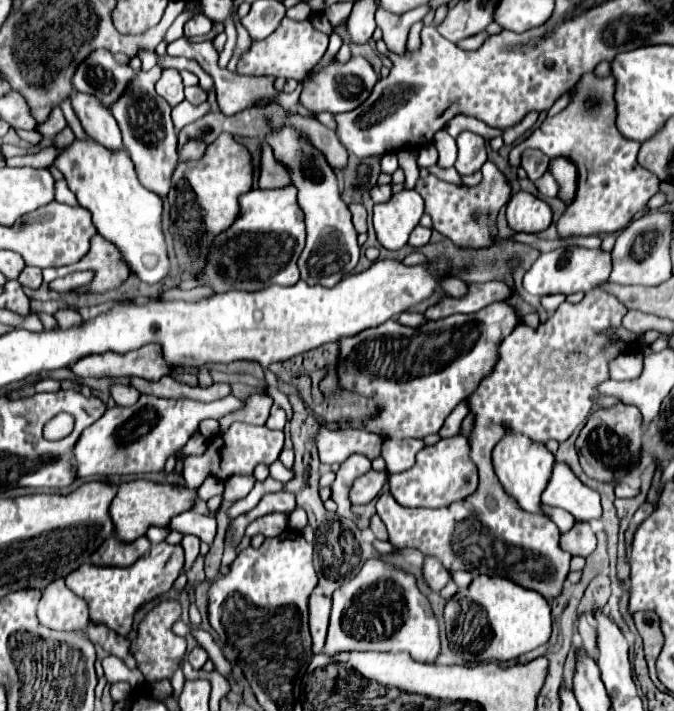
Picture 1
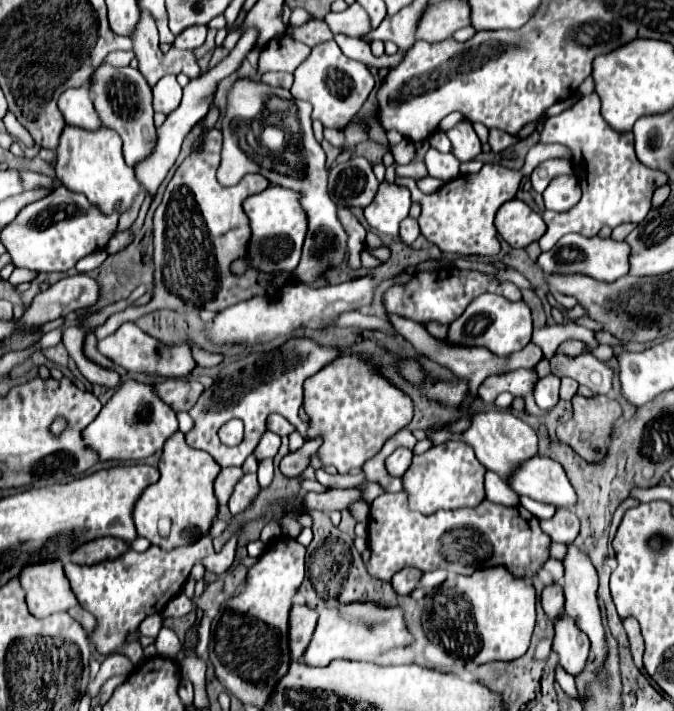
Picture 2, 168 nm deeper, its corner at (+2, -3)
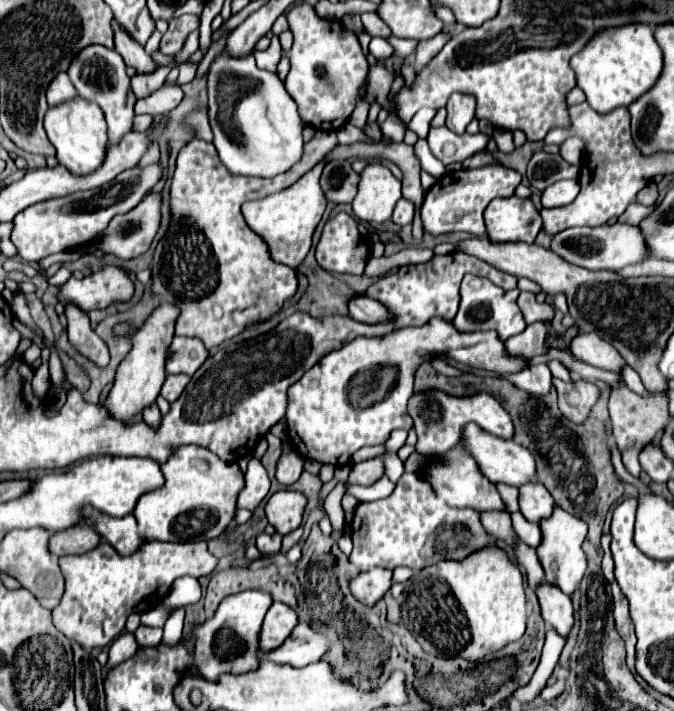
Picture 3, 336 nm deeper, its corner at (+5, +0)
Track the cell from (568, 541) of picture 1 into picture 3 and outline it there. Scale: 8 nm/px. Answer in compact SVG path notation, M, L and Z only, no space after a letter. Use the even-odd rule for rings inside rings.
M536 482L536 484L520 486L520 512L524 514L526 520L538 524L542 518L546 520L552 514L554 506L556 502L552 500L544 484Z

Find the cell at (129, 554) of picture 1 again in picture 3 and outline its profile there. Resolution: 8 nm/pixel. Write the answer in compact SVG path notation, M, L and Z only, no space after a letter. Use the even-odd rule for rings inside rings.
M68 528L50 536L50 552L54 556L84 554L96 548L102 536L94 528Z

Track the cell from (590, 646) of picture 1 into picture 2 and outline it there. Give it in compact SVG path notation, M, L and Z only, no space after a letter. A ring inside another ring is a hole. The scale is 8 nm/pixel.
M559 583L547 585L541 591L541 605L543 605L543 611L547 613L549 619L555 619L563 613L563 591L561 591Z

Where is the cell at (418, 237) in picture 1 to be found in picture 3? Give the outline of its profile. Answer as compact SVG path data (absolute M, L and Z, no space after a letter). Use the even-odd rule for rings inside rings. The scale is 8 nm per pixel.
M402 198L396 204L396 210L392 214L392 222L398 226L406 226L406 224L412 224L412 220L414 220L414 206L412 206L412 202Z

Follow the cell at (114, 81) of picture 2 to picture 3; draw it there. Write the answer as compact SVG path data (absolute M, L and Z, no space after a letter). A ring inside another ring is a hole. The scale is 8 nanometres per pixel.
M88 46L72 60L68 68L68 76L72 84L76 86L80 98L96 102L102 108L106 122L108 122L108 138L112 140L112 144L120 144L120 140L128 132L132 132L132 124L136 116L134 114L136 96L130 88L130 76L126 72L126 64L118 56L118 52L104 48L104 46Z

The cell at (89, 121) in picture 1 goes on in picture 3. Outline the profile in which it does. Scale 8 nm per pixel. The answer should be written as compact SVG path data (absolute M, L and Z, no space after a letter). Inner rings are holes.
M58 74L52 80L52 84L48 86L46 96L48 96L48 106L60 106L68 100L78 98L78 92L76 92L76 88L72 88L72 82L68 80L66 74Z

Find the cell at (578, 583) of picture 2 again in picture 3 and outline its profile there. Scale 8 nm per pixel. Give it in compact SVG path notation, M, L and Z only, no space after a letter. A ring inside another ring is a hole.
M556 506L554 514L548 520L540 522L540 528L542 528L542 544L538 546L536 552L540 562L544 562L542 568L546 572L546 582L556 584L556 588L572 596L576 588L580 588L580 580L584 578L586 572L586 556L582 550L582 542L588 534L588 524Z

